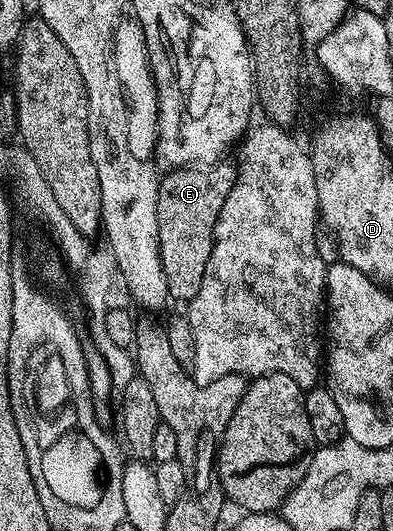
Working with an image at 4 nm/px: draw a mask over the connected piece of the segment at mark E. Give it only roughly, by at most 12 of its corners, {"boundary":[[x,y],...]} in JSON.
{"boundary":[[236,167],[164,173],[157,224],[167,293],[197,296]]}

